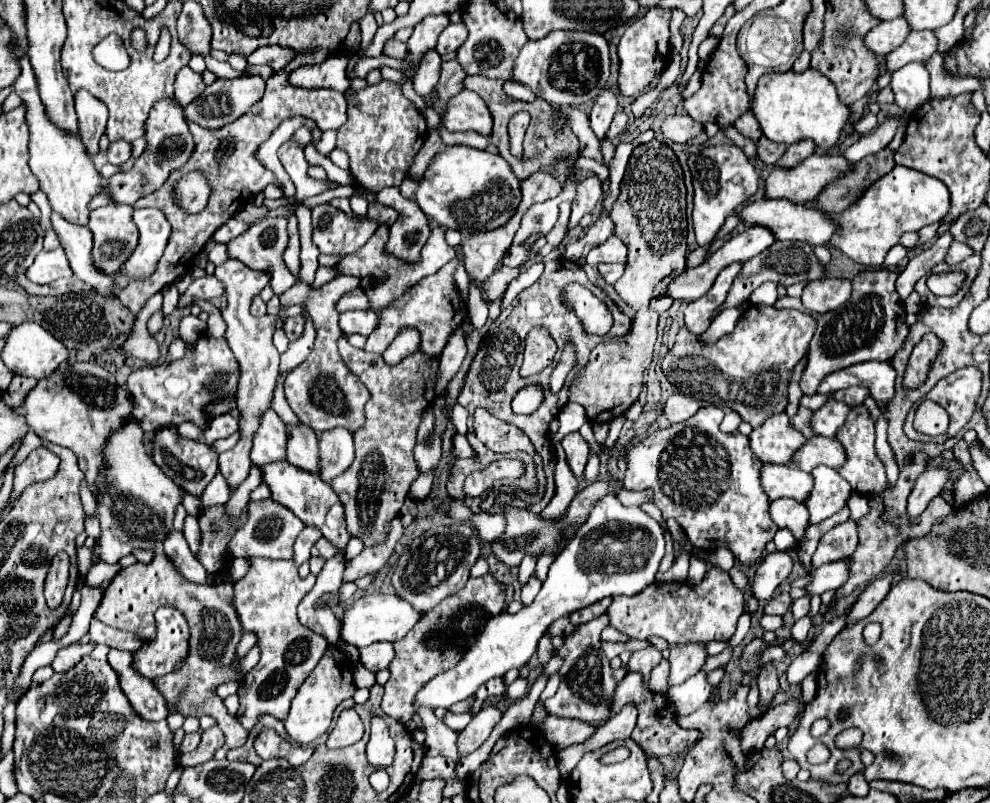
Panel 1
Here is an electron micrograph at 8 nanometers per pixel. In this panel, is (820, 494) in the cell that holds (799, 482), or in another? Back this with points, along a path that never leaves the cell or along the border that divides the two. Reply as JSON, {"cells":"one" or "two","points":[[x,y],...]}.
{"cells":"two","points":[[803,502],[804,500],[806,500],[807,495],[811,493],[811,489],[813,488],[813,476],[811,474]]}

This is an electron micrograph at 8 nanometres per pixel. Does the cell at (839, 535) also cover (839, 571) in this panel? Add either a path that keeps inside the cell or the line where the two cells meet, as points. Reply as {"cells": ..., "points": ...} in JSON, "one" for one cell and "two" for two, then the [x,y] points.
{"cells":"two","points":[[811,568],[818,569],[821,565],[826,565],[827,563],[834,563],[835,561],[843,560],[844,558],[850,558]]}

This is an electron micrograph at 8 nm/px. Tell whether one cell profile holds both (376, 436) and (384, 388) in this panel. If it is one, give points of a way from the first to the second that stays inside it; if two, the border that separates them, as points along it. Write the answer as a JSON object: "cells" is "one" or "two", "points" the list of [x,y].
{"cells":"one","points":[[380,424]]}

